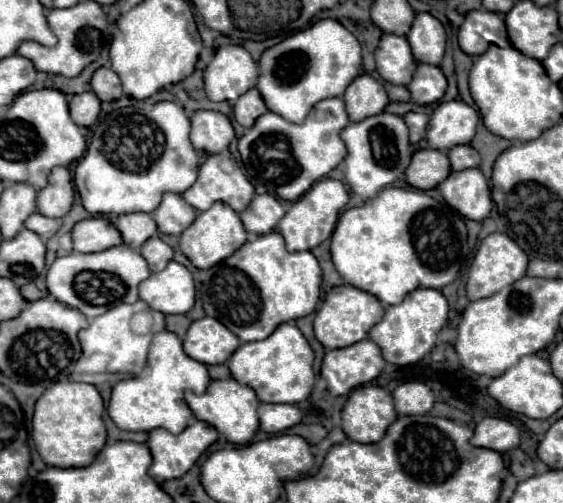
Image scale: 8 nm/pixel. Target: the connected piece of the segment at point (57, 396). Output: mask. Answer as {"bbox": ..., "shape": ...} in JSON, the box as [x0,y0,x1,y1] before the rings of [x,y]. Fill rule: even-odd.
{"bbox":[33,382,105,468],"shape":[[[55,382],[43,392],[35,404],[33,414],[33,442],[47,466],[75,468],[89,466],[95,454],[105,446],[105,424],[103,424],[103,398],[93,384],[81,382]]]}

